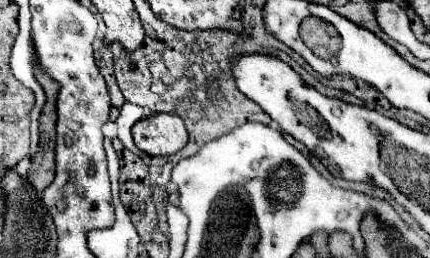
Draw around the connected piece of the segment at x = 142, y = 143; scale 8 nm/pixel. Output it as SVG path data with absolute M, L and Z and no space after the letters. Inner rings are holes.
M159 113L145 117L133 125L133 139L137 149L155 155L173 155L187 143L187 131L177 115Z

